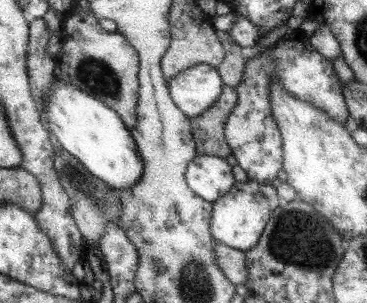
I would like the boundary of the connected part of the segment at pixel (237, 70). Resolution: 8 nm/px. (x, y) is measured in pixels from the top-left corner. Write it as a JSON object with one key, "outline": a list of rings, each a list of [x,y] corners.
{"outline":[[[217,31],[222,46],[225,47],[225,60],[217,66],[225,86],[237,87],[244,76],[247,58],[242,56],[242,46],[228,31]]]}

